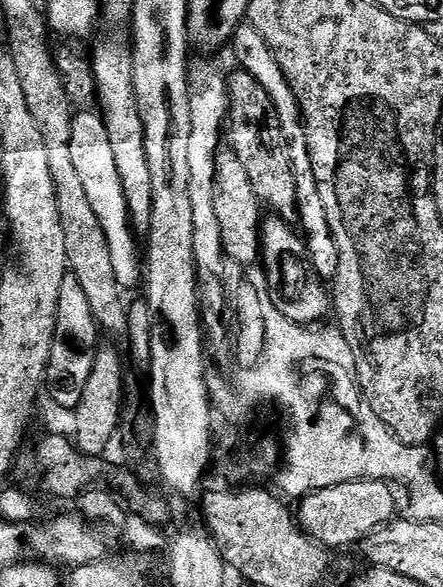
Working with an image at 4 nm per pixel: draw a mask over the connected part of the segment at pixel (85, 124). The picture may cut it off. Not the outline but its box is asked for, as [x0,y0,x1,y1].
[71,109,142,289]

